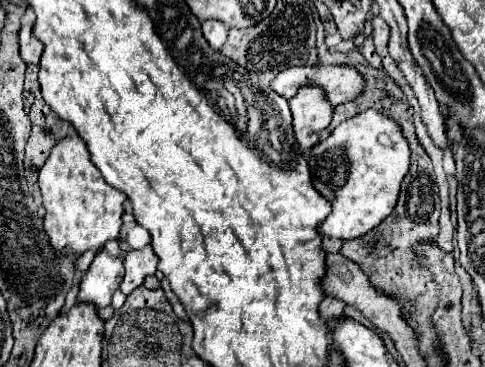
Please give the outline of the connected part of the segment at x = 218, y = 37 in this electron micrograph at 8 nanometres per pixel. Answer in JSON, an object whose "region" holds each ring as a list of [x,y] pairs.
{"region":[[[205,20],[203,22],[203,36],[213,50],[221,50],[227,40],[227,28],[219,20]]]}

